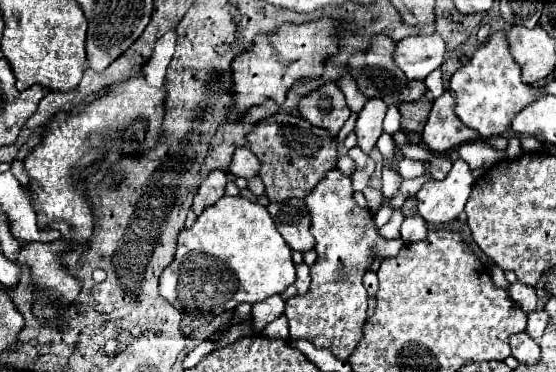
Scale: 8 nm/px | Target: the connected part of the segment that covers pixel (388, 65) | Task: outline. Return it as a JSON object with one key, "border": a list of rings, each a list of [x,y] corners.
{"border":[[[377,36],[373,40],[373,46],[367,52],[355,54],[349,60],[349,64],[351,64],[351,76],[355,78],[359,90],[367,98],[381,98],[385,104],[401,104],[401,102],[421,100],[427,94],[425,84],[419,82],[419,80],[411,80],[409,82],[405,78],[405,74],[401,74],[401,70],[393,62],[393,50],[395,50],[395,42],[389,36]]]}

